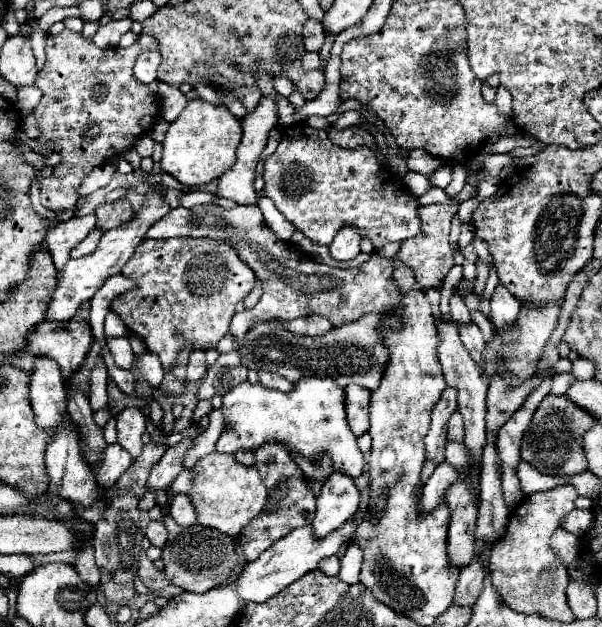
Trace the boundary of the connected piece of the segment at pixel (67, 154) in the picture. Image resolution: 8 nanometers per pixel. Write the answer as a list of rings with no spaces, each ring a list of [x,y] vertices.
[[[64,29],[60,35],[46,37],[46,63],[44,69],[36,77],[36,87],[44,93],[42,101],[34,109],[34,117],[38,121],[38,143],[48,149],[60,149],[60,163],[54,167],[52,175],[42,177],[40,181],[40,201],[50,211],[72,211],[78,201],[78,189],[82,181],[90,175],[90,171],[104,163],[106,157],[114,157],[124,149],[134,147],[136,139],[146,135],[150,127],[158,119],[158,81],[154,83],[138,83],[132,77],[132,67],[136,59],[136,51],[144,51],[150,47],[150,37],[140,35],[138,41],[128,49],[100,49],[92,41],[86,41],[80,33]]]

